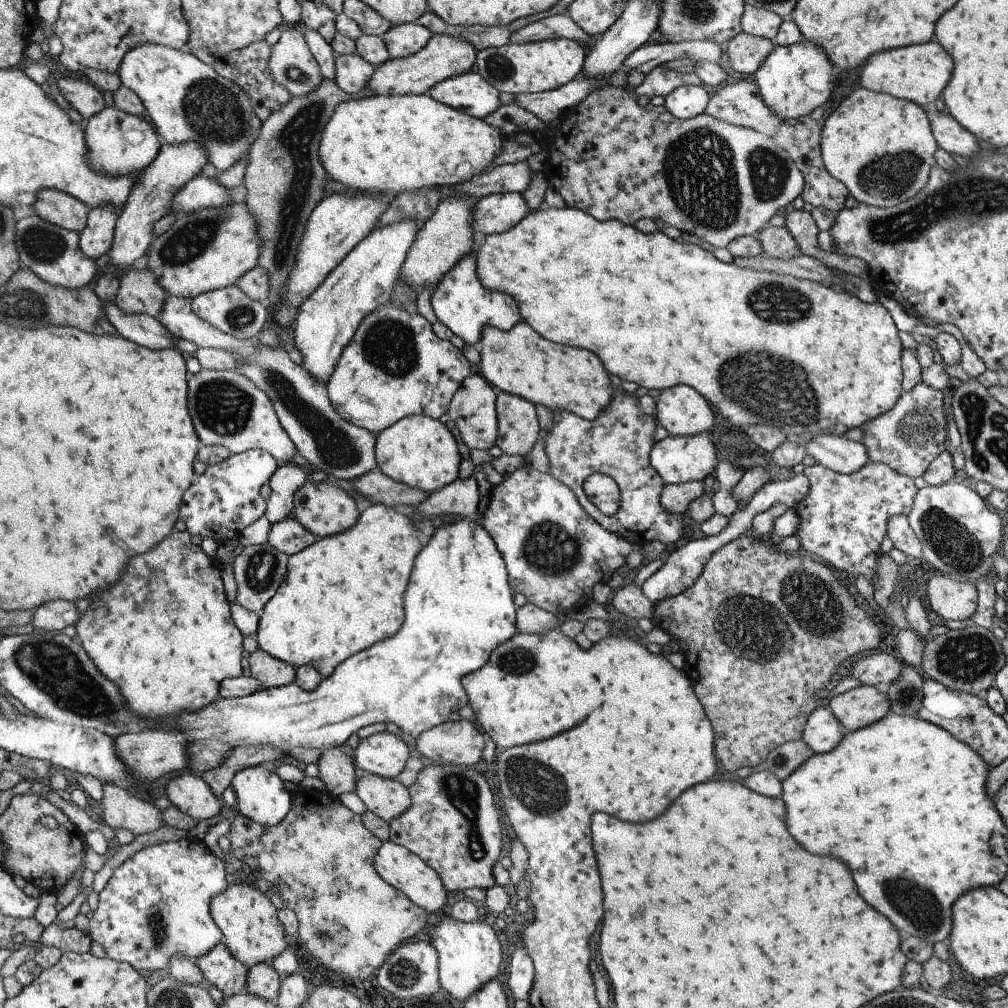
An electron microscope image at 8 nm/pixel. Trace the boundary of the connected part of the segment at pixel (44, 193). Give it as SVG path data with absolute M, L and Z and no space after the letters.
M40 190L40 200L34 202L34 212L46 222L80 234L87 225L90 207L60 190Z

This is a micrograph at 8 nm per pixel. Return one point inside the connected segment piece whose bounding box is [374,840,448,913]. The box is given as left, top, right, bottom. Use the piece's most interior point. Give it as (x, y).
(407, 872)

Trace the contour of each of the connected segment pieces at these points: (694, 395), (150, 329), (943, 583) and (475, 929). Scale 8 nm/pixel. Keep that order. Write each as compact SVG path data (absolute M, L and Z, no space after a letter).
M676 385L664 389L656 402L654 419L672 436L709 434L714 426L710 403L691 386Z
M114 303L103 305L106 318L124 338L149 349L174 348L178 338L169 333L157 318L148 315L133 315L120 310Z
M948 575L935 576L928 583L930 608L946 620L970 622L978 608L976 584L958 582Z
M446 915L430 931L430 942L438 953L440 984L448 994L462 1000L462 1003L500 973L504 944L498 940L496 931L491 918L485 915L474 922L462 922Z

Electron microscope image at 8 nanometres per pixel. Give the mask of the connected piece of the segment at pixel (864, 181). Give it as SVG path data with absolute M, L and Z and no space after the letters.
M864 87L841 101L842 104L825 119L822 129L821 155L826 170L845 184L849 194L859 203L893 207L918 194L926 186L931 168L938 163L935 160L937 142L924 109L912 101Z

